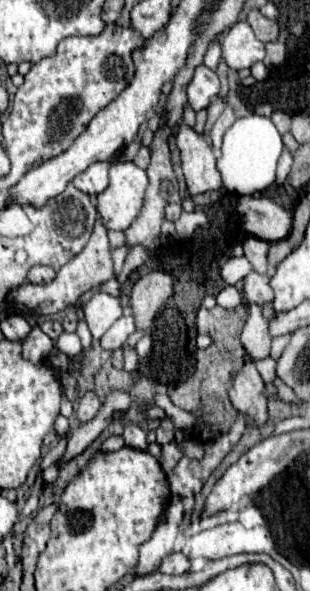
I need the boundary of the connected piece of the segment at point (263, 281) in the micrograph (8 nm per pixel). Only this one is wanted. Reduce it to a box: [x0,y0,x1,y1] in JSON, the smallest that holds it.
[243,272,273,306]

